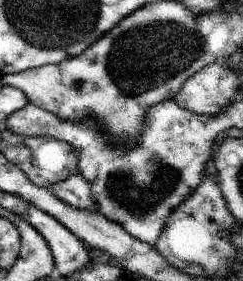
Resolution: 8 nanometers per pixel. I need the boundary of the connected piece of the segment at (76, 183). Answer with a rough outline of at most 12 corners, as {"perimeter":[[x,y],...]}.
{"perimeter":[[81,174],[50,190],[69,207],[99,212],[91,184]]}

